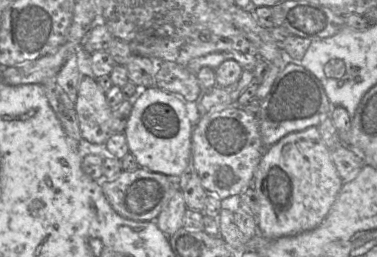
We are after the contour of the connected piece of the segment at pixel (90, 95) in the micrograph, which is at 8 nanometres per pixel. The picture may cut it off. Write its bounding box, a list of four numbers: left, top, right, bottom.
[75,75,112,144]

